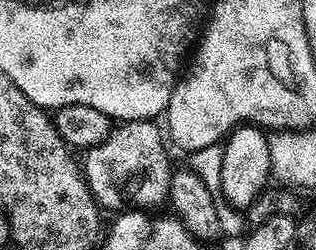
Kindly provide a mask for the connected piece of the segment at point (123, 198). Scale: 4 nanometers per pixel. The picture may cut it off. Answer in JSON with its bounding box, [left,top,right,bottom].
[81,119,173,211]

